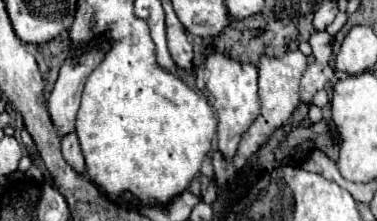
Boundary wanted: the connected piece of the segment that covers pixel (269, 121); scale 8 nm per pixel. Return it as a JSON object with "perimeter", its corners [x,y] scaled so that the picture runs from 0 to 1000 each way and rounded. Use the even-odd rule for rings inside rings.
{"perimeter":[[[796,222],[785,231],[759,231],[753,249],[743,258],[716,258],[716,249],[695,249],[690,258],[690,285],[684,285],[684,330],[690,330],[690,520],[674,538],[674,557],[658,575],[658,593],[642,611],[642,638],[631,656],[631,683],[615,719],[599,719],[584,683],[568,683],[562,692],[562,738],[568,738],[568,783],[573,783],[573,828],[578,837],[594,837],[615,792],[626,792],[658,729],[658,710],[668,692],[684,683],[684,665],[721,611],[727,584],[748,575],[775,502],[790,484],[796,466],[796,412],[790,412],[790,376],[796,376],[796,348],[812,312],[817,276],[812,258],[801,249]]]}

